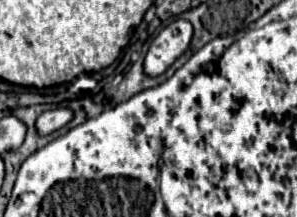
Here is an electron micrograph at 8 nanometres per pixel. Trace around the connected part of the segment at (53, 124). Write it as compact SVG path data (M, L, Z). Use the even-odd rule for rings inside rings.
M55 108L55 110L47 110L37 118L37 132L41 136L51 134L59 128L63 128L65 124L69 124L73 120L73 110L71 108Z

